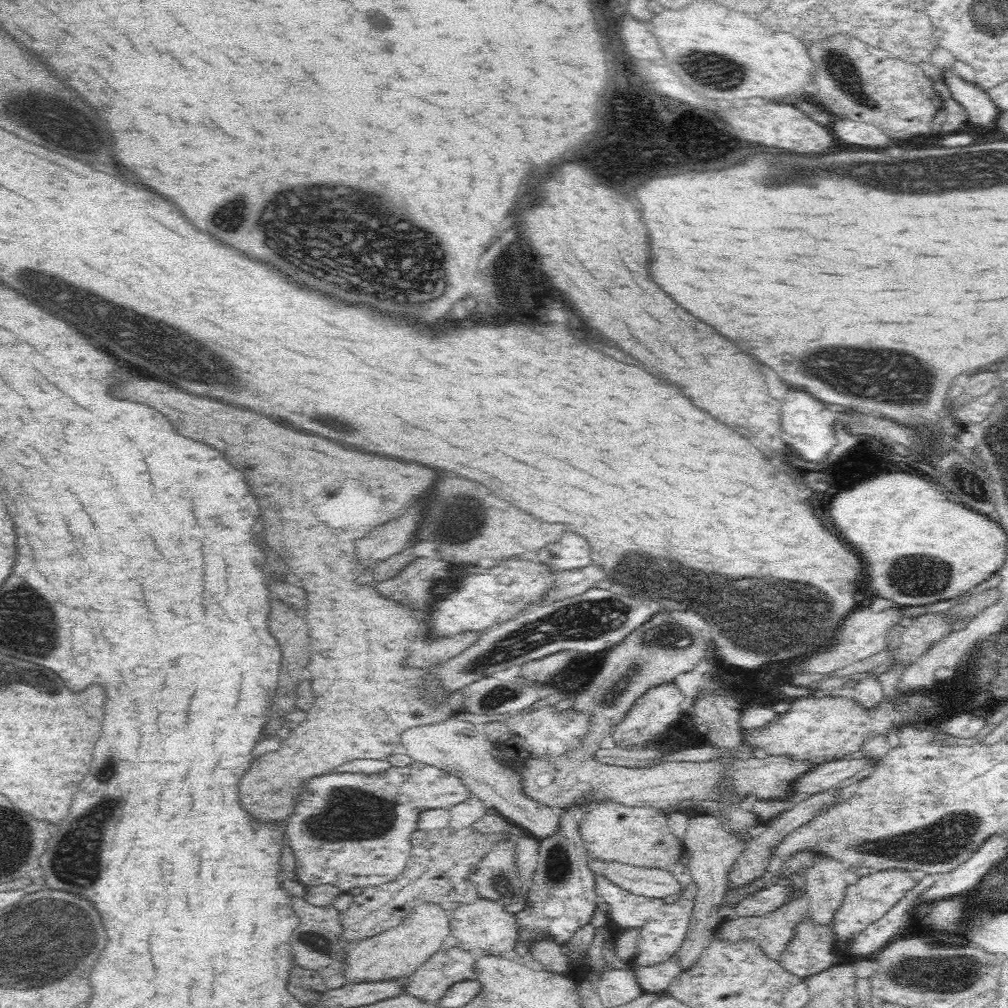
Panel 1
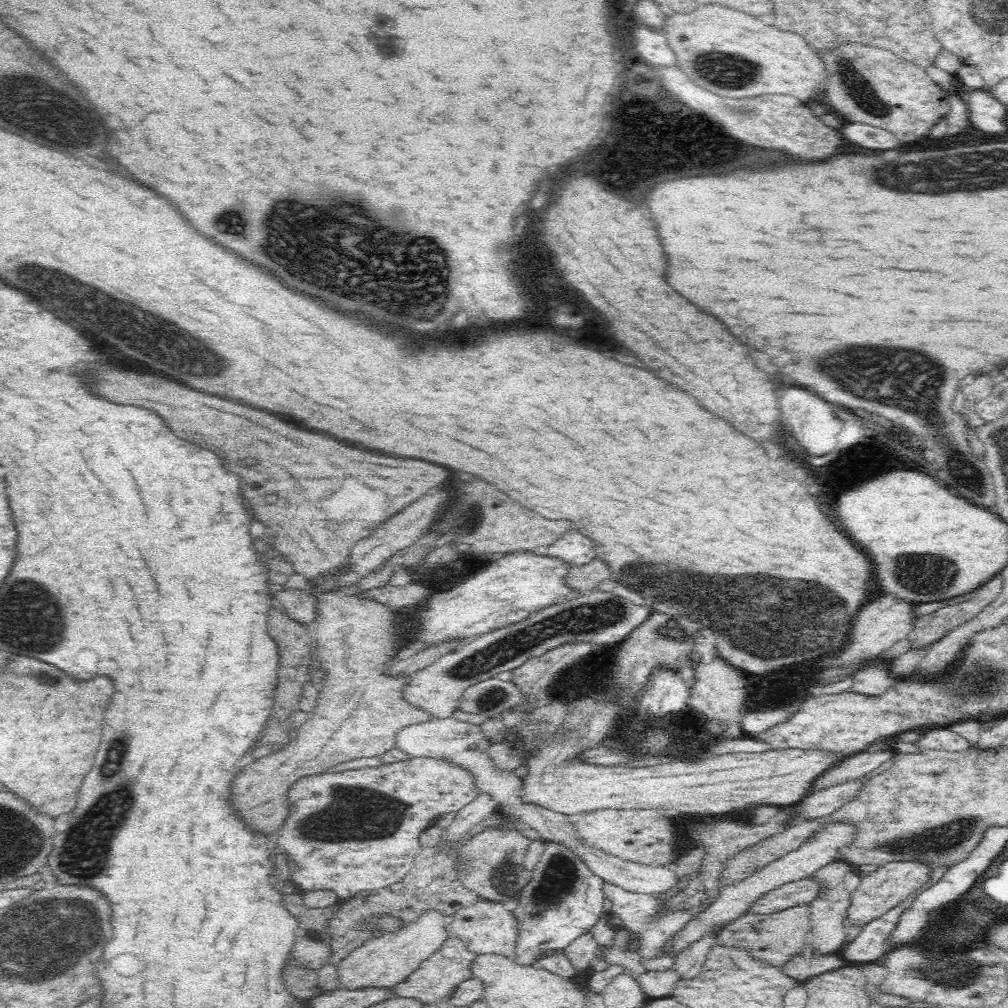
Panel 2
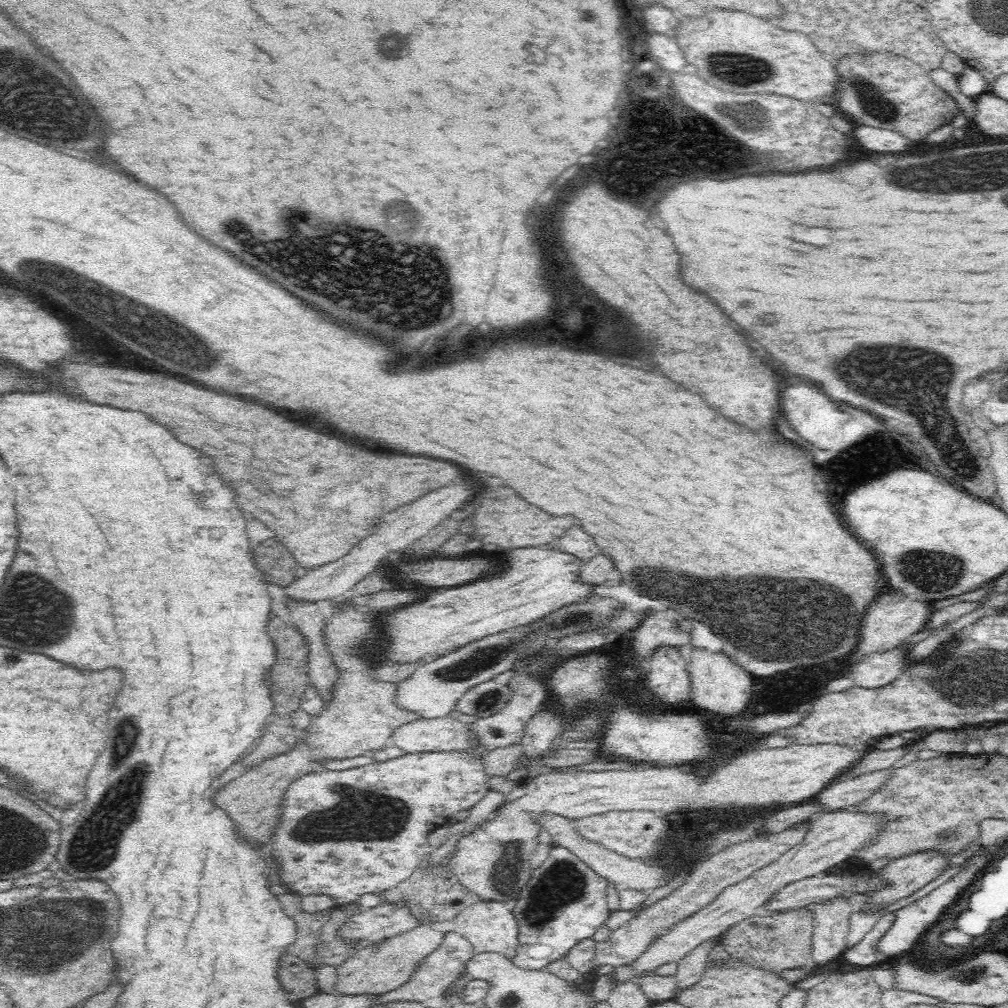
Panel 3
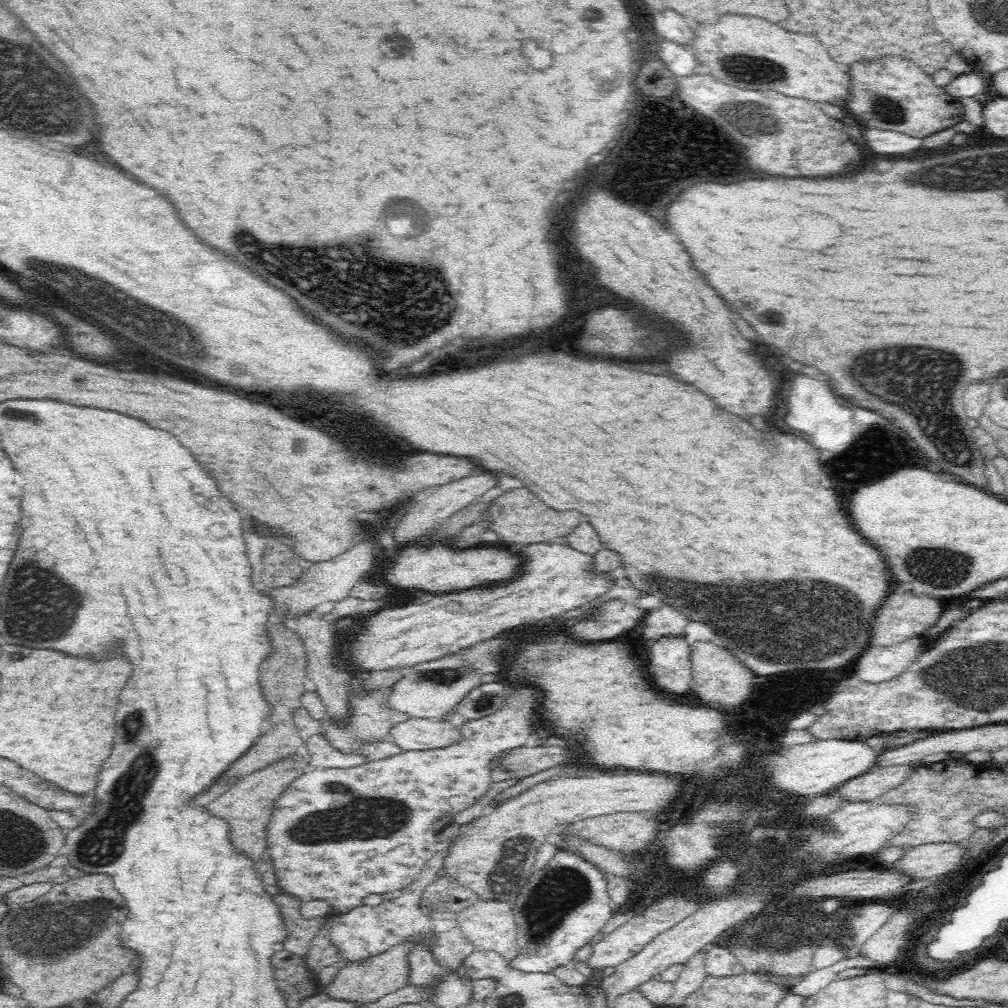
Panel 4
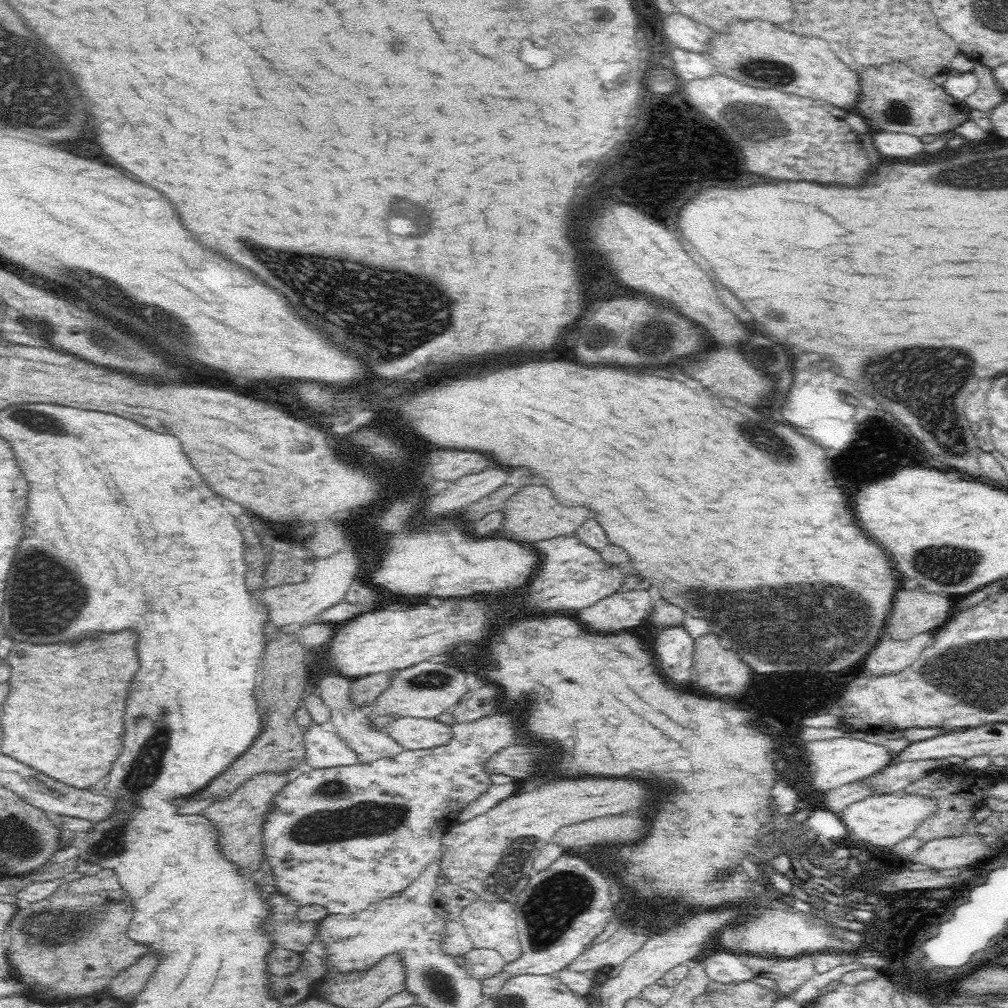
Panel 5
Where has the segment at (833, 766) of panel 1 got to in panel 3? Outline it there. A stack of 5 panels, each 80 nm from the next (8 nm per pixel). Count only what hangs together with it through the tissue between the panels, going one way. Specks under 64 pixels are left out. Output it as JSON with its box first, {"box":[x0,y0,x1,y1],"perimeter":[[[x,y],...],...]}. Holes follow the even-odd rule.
{"box":[830,744,910,782],"perimeter":[[[910,744],[896,749],[881,750],[877,748],[867,749],[866,754],[862,755],[851,767],[844,769],[840,774],[837,774],[830,782],[844,782],[852,778],[858,778],[863,774],[870,774],[878,770],[891,769],[895,763],[908,756]]]}

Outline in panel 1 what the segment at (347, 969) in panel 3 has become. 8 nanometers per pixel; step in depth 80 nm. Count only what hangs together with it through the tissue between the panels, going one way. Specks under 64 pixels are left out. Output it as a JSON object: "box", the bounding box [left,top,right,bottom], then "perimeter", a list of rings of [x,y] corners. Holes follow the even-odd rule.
{"box":[348,902,450,981],"perimeter":[[[422,902],[412,912],[408,912],[398,926],[384,930],[372,938],[360,940],[348,952],[348,978],[362,981],[391,979],[392,977],[406,977],[415,971],[421,964],[440,951],[442,942],[448,936],[450,916],[448,912],[434,902]]]}

